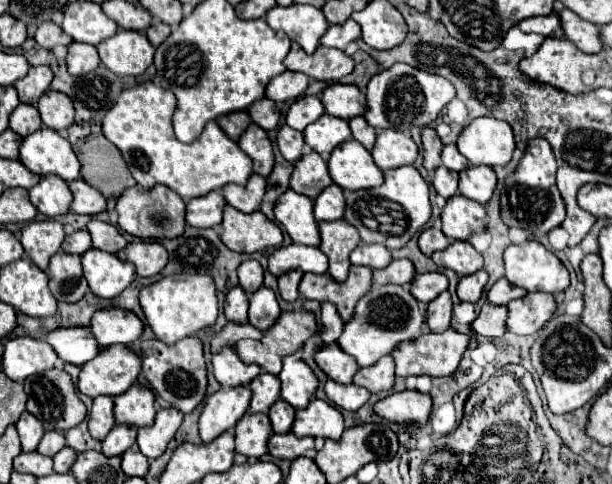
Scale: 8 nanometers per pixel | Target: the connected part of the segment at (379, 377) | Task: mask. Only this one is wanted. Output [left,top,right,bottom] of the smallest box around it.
[352,356,394,392]

